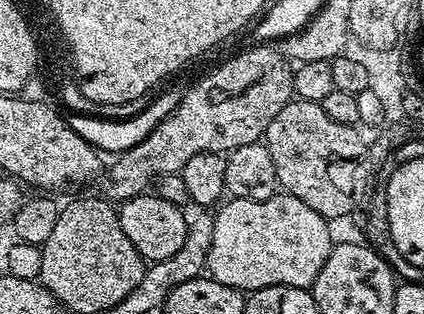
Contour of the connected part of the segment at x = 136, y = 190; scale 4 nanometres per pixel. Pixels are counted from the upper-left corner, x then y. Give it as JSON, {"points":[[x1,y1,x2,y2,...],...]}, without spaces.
{"points":[[254,46,246,52,238,54,234,60,218,66,214,72,209,72,189,93,182,95,173,113,163,118,161,122,138,145,131,146,125,152,118,152,108,161,103,175,100,177,100,195,110,202,124,202,148,193,157,177,172,172,180,173,195,154,204,152,219,152,228,154,239,146,256,144,262,139,271,126,271,118,283,110,293,95,293,68,290,61,276,47]]}

